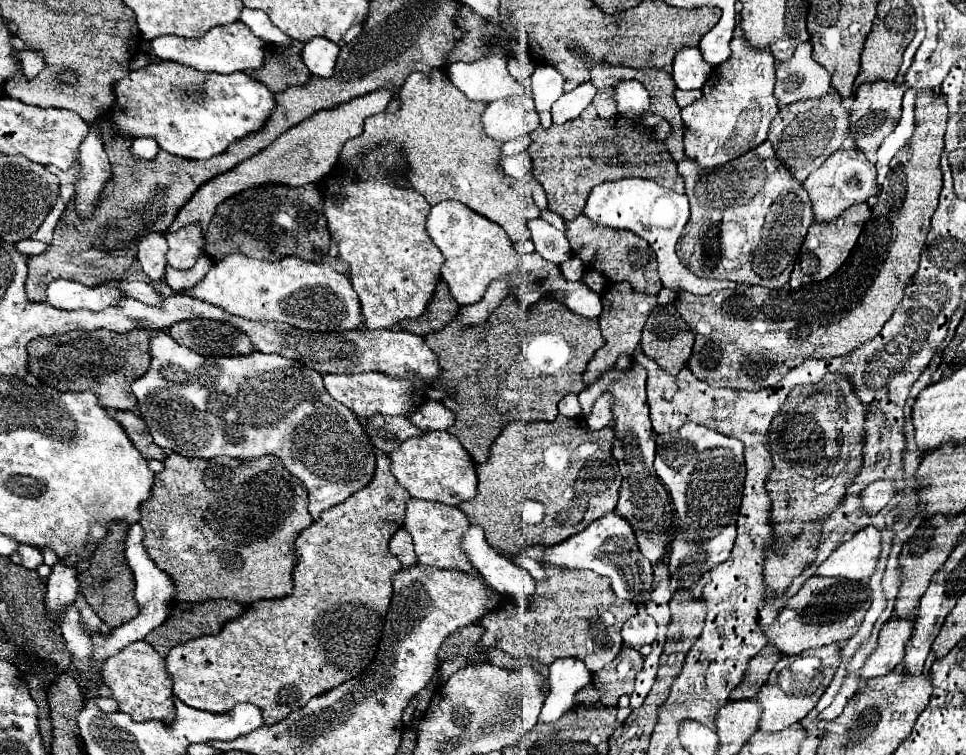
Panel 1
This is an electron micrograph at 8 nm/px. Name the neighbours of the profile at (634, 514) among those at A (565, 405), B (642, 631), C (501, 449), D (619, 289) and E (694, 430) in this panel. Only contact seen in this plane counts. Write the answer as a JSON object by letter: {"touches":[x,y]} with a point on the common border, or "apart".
{"A":{"touches":[579,404]},"B":"apart","C":{"touches":[617,465]},"D":{"touches":[600,376]},"E":{"touches":[667,492]}}

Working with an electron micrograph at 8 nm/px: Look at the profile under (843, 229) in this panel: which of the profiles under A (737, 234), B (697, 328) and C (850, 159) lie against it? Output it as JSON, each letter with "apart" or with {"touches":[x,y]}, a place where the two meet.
{"A":{"touches":[799,251]},"B":{"touches":[845,259]},"C":{"touches":[840,214]}}

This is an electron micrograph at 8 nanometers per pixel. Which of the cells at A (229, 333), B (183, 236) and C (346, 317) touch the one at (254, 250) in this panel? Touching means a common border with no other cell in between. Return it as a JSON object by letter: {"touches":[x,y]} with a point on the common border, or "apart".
{"A":"apart","B":{"touches":[206,244]},"C":{"touches":[266,258]}}

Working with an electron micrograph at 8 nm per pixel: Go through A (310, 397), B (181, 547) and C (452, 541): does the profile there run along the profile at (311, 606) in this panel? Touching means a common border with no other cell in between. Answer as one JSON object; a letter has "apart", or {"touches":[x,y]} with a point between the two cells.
{"A":{"touches":[353,493]},"B":{"touches":[292,570]},"C":{"touches":[405,511]}}

